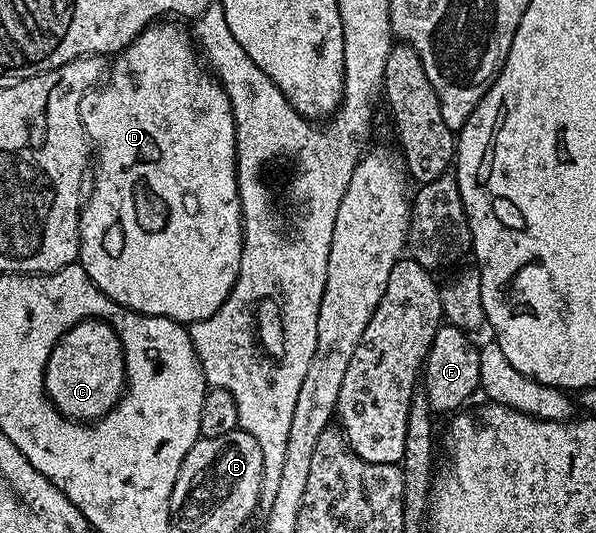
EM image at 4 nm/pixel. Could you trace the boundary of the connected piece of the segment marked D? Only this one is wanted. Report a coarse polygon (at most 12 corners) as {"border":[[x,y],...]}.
{"border":[[148,25],[86,93],[79,264],[192,323],[243,255],[235,119]]}

